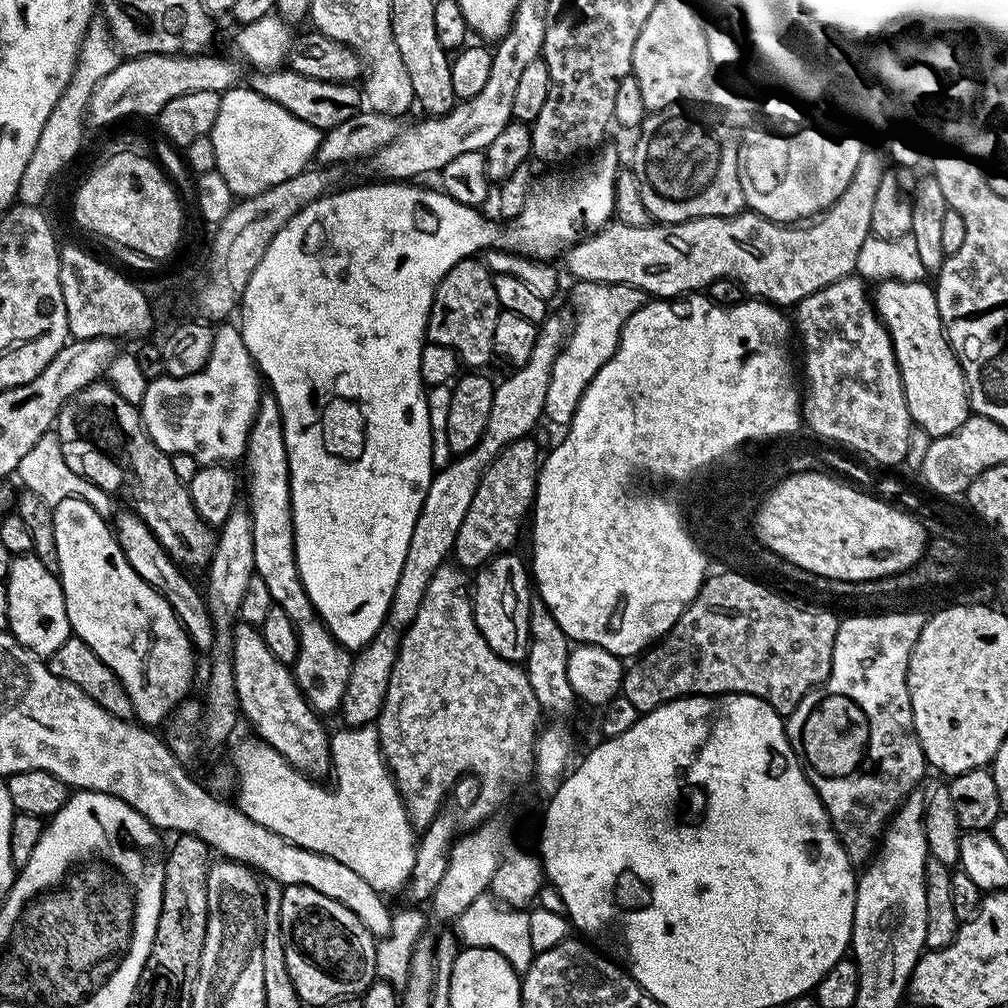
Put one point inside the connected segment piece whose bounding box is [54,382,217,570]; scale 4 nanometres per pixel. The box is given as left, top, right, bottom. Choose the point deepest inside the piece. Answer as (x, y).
(103, 438)

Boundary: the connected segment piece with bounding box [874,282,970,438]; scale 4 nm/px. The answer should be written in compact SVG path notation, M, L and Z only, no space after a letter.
M888 282L883 285L880 293L875 293L874 307L884 327L888 329L888 336L892 340L892 349L900 367L900 377L904 387L904 397L908 412L912 415L912 423L929 437L937 438L949 436L956 432L968 421L970 409L968 407L968 387L964 385L964 371L948 345L948 337L944 335L944 324L938 318L936 293L931 287L918 282L908 282L901 286L899 283Z

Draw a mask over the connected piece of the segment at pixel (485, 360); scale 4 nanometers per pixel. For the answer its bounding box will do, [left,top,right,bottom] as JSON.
[426,258,502,370]

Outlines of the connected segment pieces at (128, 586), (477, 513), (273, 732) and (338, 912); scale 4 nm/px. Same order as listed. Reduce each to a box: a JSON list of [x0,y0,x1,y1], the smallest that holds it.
[[52,498,194,726],[454,438,538,570],[232,622,332,778],[281,884,377,1006]]

